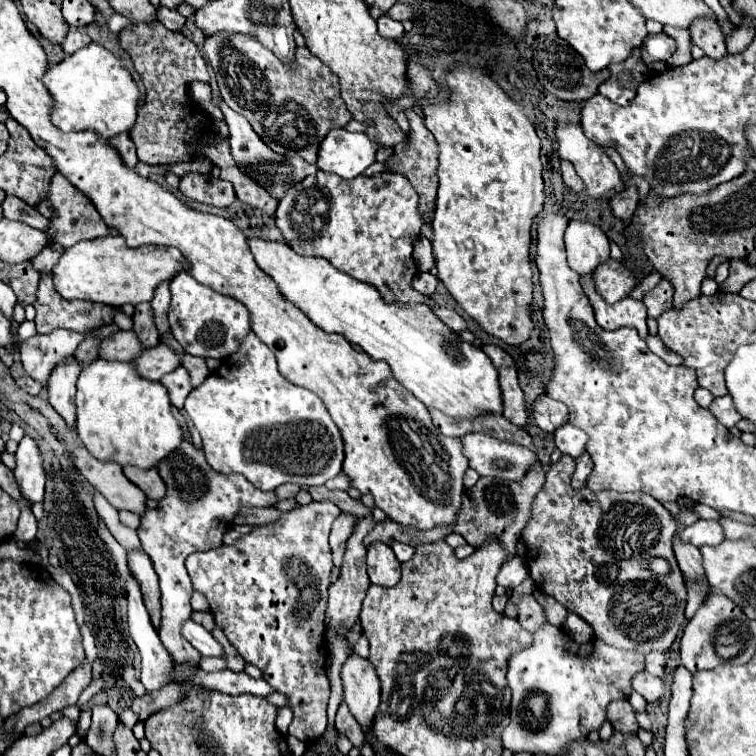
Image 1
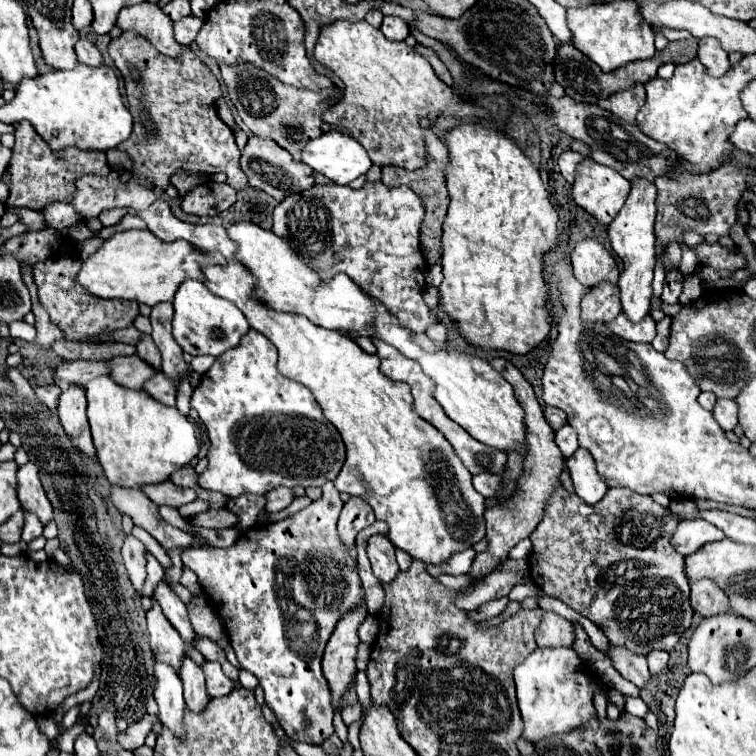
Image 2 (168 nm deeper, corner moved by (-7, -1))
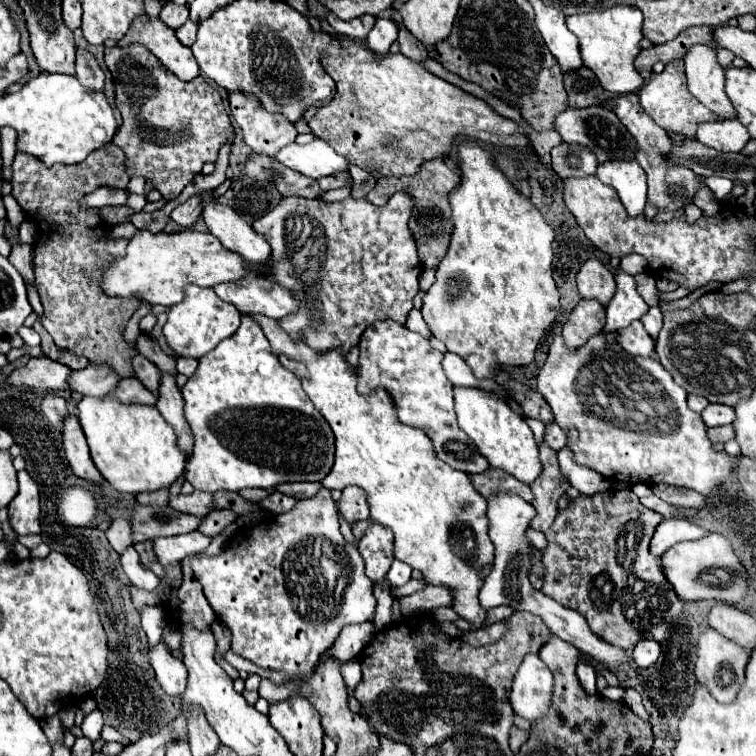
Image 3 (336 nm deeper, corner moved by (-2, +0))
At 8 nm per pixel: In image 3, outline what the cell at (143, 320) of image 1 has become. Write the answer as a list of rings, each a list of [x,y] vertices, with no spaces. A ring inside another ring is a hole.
[[[135,355],[133,357],[133,369],[135,369],[137,379],[147,389],[151,389],[151,393],[155,393],[155,397],[157,397],[159,395],[159,377],[161,377],[161,371],[149,359],[145,359],[143,355]]]

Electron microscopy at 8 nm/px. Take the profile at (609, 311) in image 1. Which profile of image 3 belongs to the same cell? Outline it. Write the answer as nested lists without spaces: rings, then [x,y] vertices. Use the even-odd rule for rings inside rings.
[[[633,321],[627,329],[617,333],[619,345],[633,357],[653,357],[655,355],[655,341],[645,331],[641,321]]]

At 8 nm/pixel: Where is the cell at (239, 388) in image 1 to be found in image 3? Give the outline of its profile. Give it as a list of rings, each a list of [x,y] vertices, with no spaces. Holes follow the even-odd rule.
[[[249,315],[241,317],[239,329],[227,341],[221,341],[199,359],[197,371],[189,377],[181,393],[185,399],[185,417],[195,437],[193,457],[185,465],[185,481],[197,491],[241,491],[245,487],[273,489],[287,481],[323,481],[333,467],[335,439],[329,423],[313,407],[299,377],[283,369],[279,359],[271,353],[271,345],[267,345],[267,337],[263,337],[259,323]]]

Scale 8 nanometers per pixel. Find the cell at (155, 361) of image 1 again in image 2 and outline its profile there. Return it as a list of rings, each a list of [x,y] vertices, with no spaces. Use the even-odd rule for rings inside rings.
[[[138,354],[134,356],[116,356],[110,360],[110,376],[126,388],[142,388],[142,384],[152,378],[152,374],[162,372],[160,368],[148,366]]]

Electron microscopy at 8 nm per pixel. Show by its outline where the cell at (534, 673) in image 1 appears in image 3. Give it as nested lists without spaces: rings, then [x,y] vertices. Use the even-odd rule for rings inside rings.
[[[527,655],[515,675],[509,701],[513,711],[531,723],[543,717],[551,705],[553,675],[539,655]]]

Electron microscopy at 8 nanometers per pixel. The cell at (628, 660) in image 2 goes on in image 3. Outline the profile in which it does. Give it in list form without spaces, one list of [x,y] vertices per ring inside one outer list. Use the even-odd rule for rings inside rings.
[[[495,493],[487,497],[487,519],[489,519],[489,539],[495,545],[495,563],[491,573],[485,577],[485,585],[479,593],[479,601],[483,605],[483,609],[491,609],[497,605],[509,605],[515,611],[529,611],[537,617],[543,619],[543,623],[547,625],[547,629],[561,637],[563,641],[575,645],[579,651],[591,655],[593,659],[597,659],[599,663],[605,663],[607,667],[623,667],[629,663],[629,655],[627,651],[613,647],[609,643],[605,643],[603,639],[599,639],[587,625],[587,621],[577,613],[571,611],[563,605],[559,605],[557,601],[553,601],[551,597],[543,595],[541,591],[533,589],[531,581],[529,581],[529,571],[531,571],[531,549],[533,545],[529,543],[529,539],[525,537],[525,531],[529,529],[529,521],[535,517],[535,509],[531,503],[523,501],[519,495],[515,493]]]

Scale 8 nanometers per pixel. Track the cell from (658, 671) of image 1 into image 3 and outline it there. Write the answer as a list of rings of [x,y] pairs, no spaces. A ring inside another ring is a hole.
[[[651,639],[637,641],[637,645],[633,647],[633,659],[635,659],[635,663],[639,667],[653,665],[659,659],[659,653],[661,653],[659,643],[657,641],[651,641]]]

